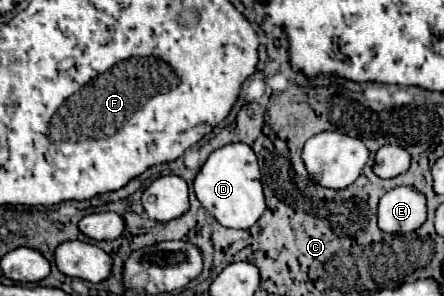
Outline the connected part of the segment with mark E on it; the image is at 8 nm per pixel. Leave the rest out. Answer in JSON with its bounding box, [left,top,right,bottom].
[378,186,426,232]

